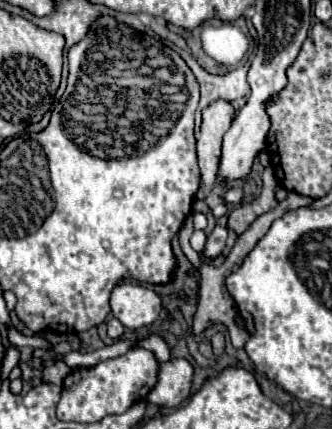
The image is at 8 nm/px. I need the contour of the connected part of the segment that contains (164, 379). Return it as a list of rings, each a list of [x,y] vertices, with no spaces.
[[[185,358],[169,360],[161,364],[159,380],[155,388],[149,392],[147,400],[157,406],[177,408],[183,400],[189,398],[191,380],[193,380],[193,366]]]

